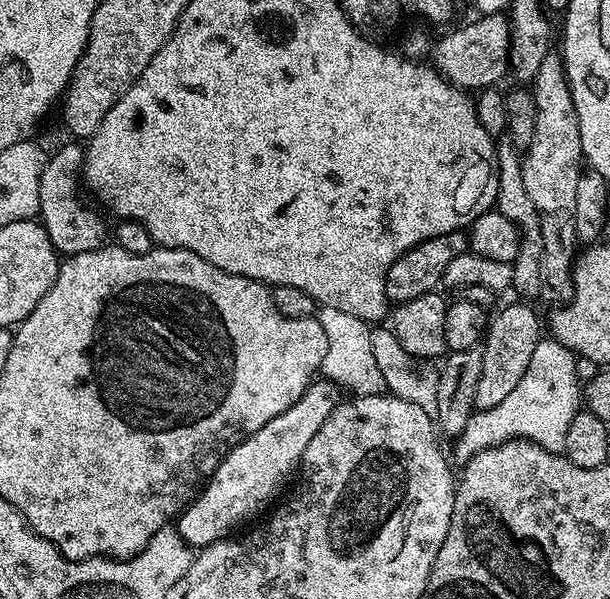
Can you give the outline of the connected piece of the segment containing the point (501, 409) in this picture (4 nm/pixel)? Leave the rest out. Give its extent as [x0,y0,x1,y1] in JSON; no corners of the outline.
[455,339,583,459]

